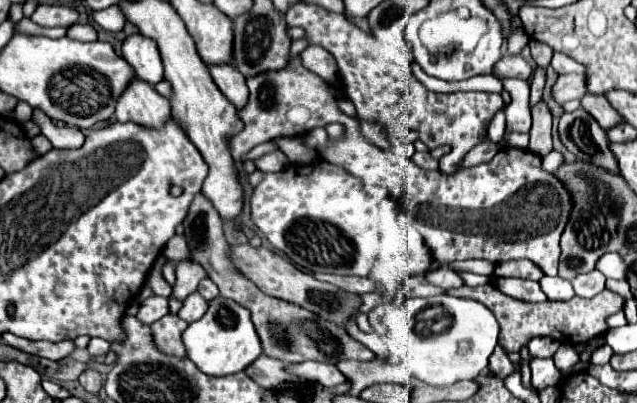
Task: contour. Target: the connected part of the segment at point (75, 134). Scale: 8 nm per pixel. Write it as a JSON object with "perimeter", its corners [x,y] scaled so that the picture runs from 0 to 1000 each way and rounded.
{"perimeter":[[[52,270],[50,298],[63,313],[66,333],[82,352],[85,367],[126,367],[132,357],[132,333],[126,318],[113,318],[104,308],[85,308],[66,273]]]}

